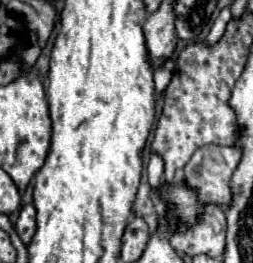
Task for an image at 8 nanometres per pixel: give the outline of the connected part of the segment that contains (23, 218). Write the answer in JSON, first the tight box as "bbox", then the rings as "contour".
{"bbox":[16,203,36,245],"contour":[[[32,203],[24,205],[20,215],[18,215],[18,221],[16,221],[16,231],[20,235],[20,239],[28,245],[32,241],[32,235],[36,231],[36,209]]]}

